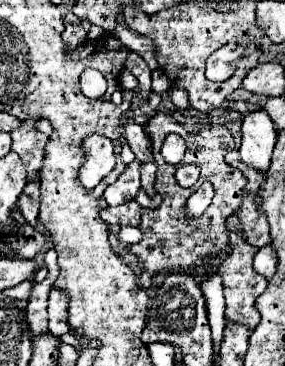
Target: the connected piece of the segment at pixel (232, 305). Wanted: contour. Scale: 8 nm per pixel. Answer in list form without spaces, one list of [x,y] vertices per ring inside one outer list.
[[[230,216],[226,220],[226,228],[228,228],[228,246],[230,252],[224,258],[224,262],[220,264],[220,278],[222,278],[222,286],[224,286],[224,298],[226,298],[226,320],[234,322],[234,324],[242,324],[248,328],[248,332],[254,332],[254,328],[260,322],[258,310],[254,308],[254,300],[264,292],[268,280],[264,276],[260,276],[254,268],[252,268],[252,256],[256,252],[254,246],[250,246],[246,242],[246,238],[240,234],[240,220],[236,216]]]

